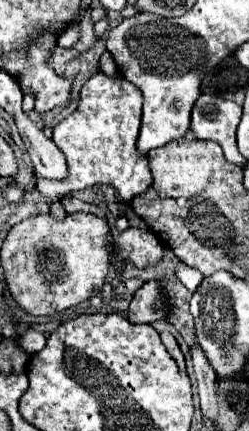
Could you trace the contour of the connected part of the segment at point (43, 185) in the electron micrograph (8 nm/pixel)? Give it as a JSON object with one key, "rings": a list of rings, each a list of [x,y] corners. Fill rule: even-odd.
{"rings":[[[92,75],[84,83],[80,93],[82,93],[82,99],[78,103],[78,109],[72,115],[68,115],[64,121],[60,121],[54,127],[54,133],[52,133],[52,141],[66,155],[66,167],[68,167],[70,175],[66,179],[62,179],[62,181],[58,181],[58,179],[36,179],[36,187],[44,195],[48,195],[50,199],[60,199],[62,195],[72,193],[76,189],[108,183],[108,185],[116,187],[118,193],[126,201],[130,201],[132,197],[144,193],[148,189],[150,181],[152,181],[146,155],[140,155],[136,151],[136,137],[138,137],[140,115],[142,115],[142,93],[130,81],[126,81],[126,79],[116,79],[114,81],[112,77],[106,77],[106,75]]]}

